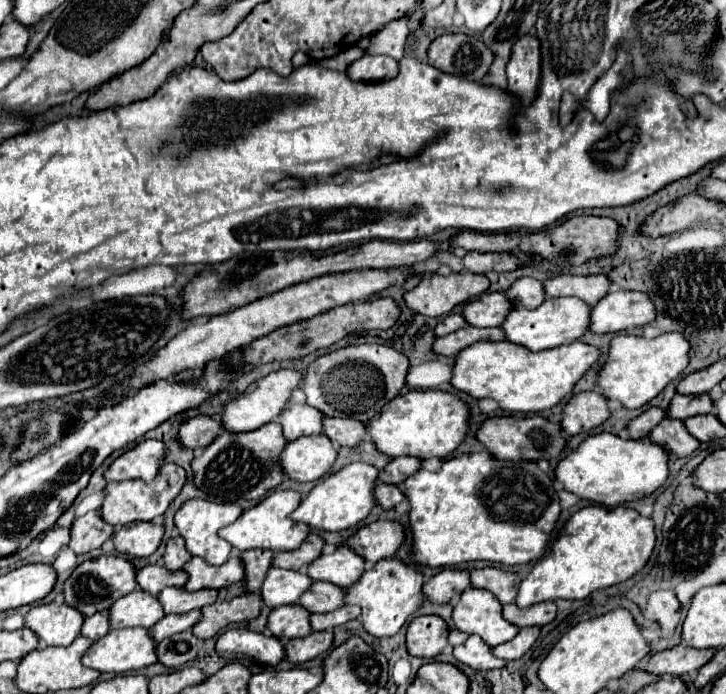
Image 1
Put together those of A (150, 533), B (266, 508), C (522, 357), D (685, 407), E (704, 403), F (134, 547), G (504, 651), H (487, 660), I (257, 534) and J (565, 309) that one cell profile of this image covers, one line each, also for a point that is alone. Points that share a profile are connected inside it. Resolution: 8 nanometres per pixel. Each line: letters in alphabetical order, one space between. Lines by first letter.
A F
B I
C
D E
G
H
J

